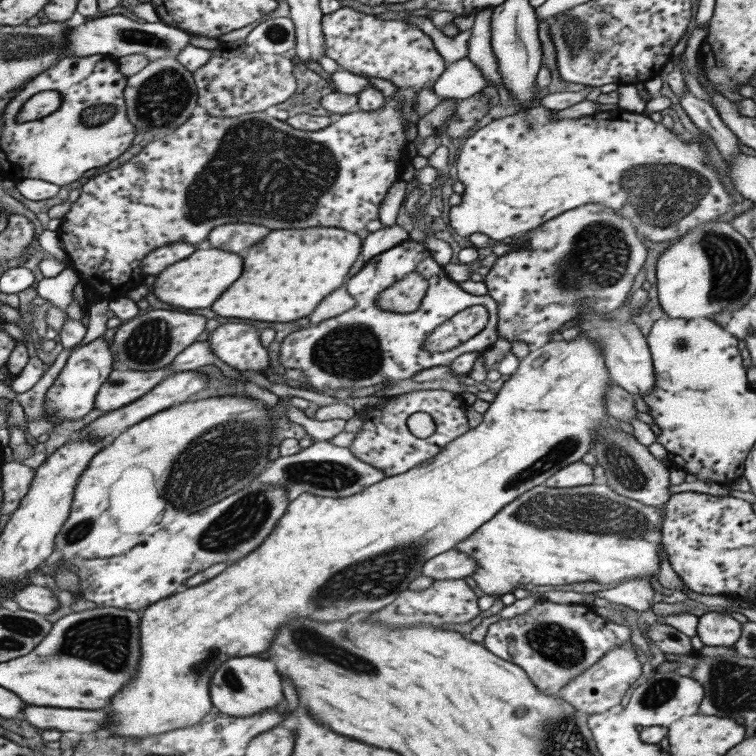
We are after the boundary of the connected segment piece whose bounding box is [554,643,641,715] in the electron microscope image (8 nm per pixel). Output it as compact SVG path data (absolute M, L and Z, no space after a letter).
M631 643L630 646L622 646L620 644L620 646L608 650L589 668L571 678L554 696L562 698L570 706L583 711L587 715L599 714L619 705L619 701L623 694L627 692L627 688L639 676L640 668L640 662L636 659Z

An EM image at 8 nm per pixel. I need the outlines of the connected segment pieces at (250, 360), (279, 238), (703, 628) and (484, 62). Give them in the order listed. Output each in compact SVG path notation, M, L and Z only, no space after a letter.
M223 324L209 334L213 354L237 371L263 370L268 364L267 350L259 344L259 334L247 324Z
M317 226L317 228L307 228L307 230L271 230L269 236L265 236L263 240L259 240L257 244L253 244L241 258L243 258L243 270L241 270L241 276L211 304L211 310L217 314L217 316L225 316L225 318L249 318L249 320L265 320L265 322L293 322L297 318L303 318L307 316L307 312L311 312L317 302L327 296L331 290L335 290L339 284L343 285L345 278L347 278L347 272L351 268L351 264L355 262L355 258L359 254L362 241L355 235L354 232L347 232L342 228L331 228L330 226Z
M707 612L698 616L696 635L705 646L732 646L740 637L740 623L725 612Z
M484 7L474 14L467 43L467 58L491 84L502 84L497 61L490 45L492 7Z

